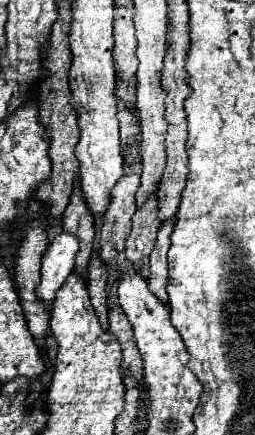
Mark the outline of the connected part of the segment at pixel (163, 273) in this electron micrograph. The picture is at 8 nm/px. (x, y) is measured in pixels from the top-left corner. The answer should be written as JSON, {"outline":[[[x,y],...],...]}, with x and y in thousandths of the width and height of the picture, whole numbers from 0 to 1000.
{"outline":[[[678,506],[647,510],[624,524],[616,538],[616,561],[584,589],[584,667],[647,699],[655,694],[655,639],[663,639],[663,616],[655,616],[655,575],[663,575],[663,543],[678,533]]]}

